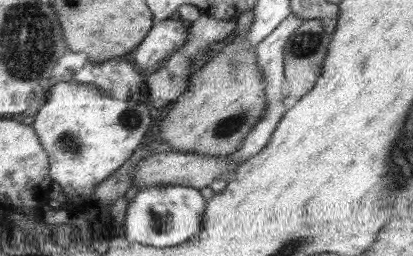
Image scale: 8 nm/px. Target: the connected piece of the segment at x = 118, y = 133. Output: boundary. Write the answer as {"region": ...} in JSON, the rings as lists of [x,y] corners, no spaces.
{"region":[[[63,81],[51,89],[51,99],[41,109],[43,113],[39,113],[35,127],[37,127],[37,133],[41,135],[41,143],[45,143],[44,148],[49,153],[49,159],[51,159],[52,180],[60,186],[66,199],[69,199],[69,205],[73,203],[73,199],[79,205],[83,205],[83,203],[91,205],[92,196],[96,195],[96,187],[130,161],[153,125],[152,110],[149,102],[142,103],[139,98],[131,100],[113,98],[93,84],[76,81],[75,83],[65,83]]]}

